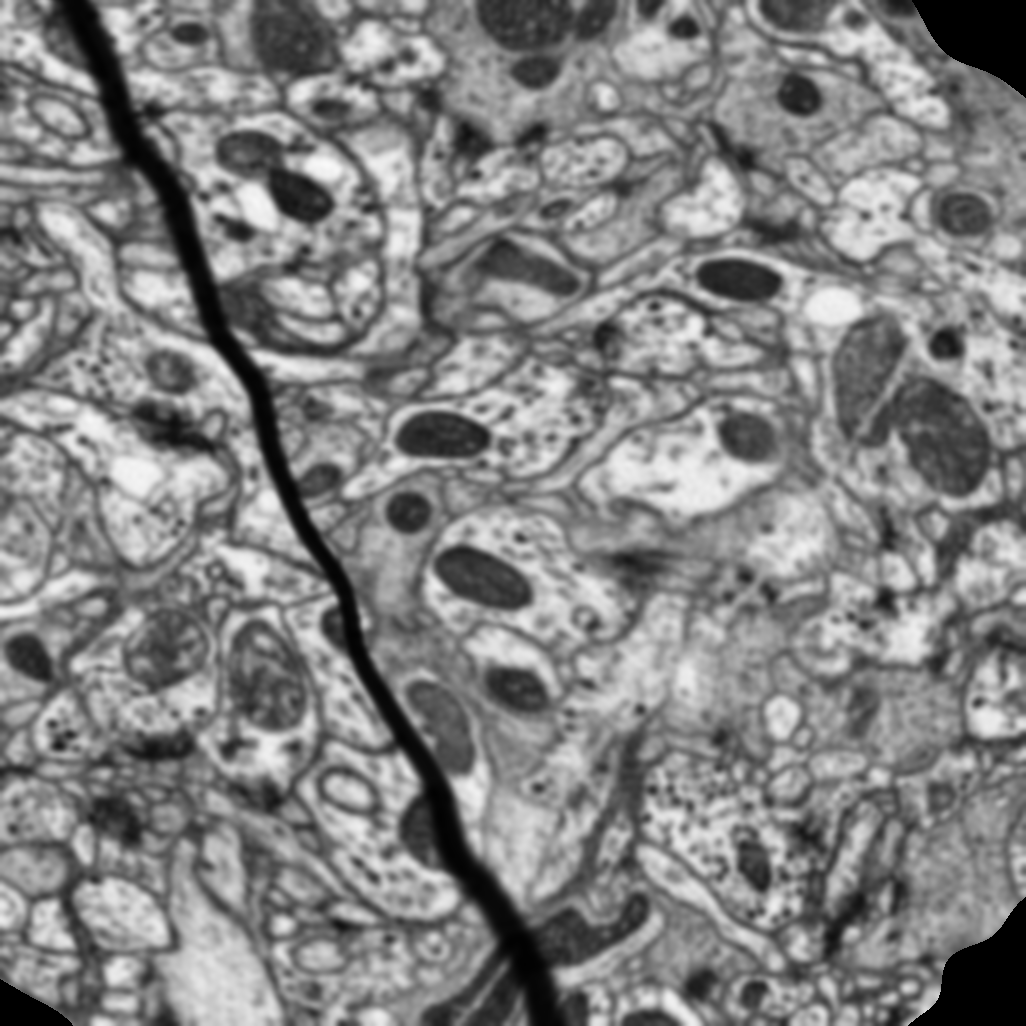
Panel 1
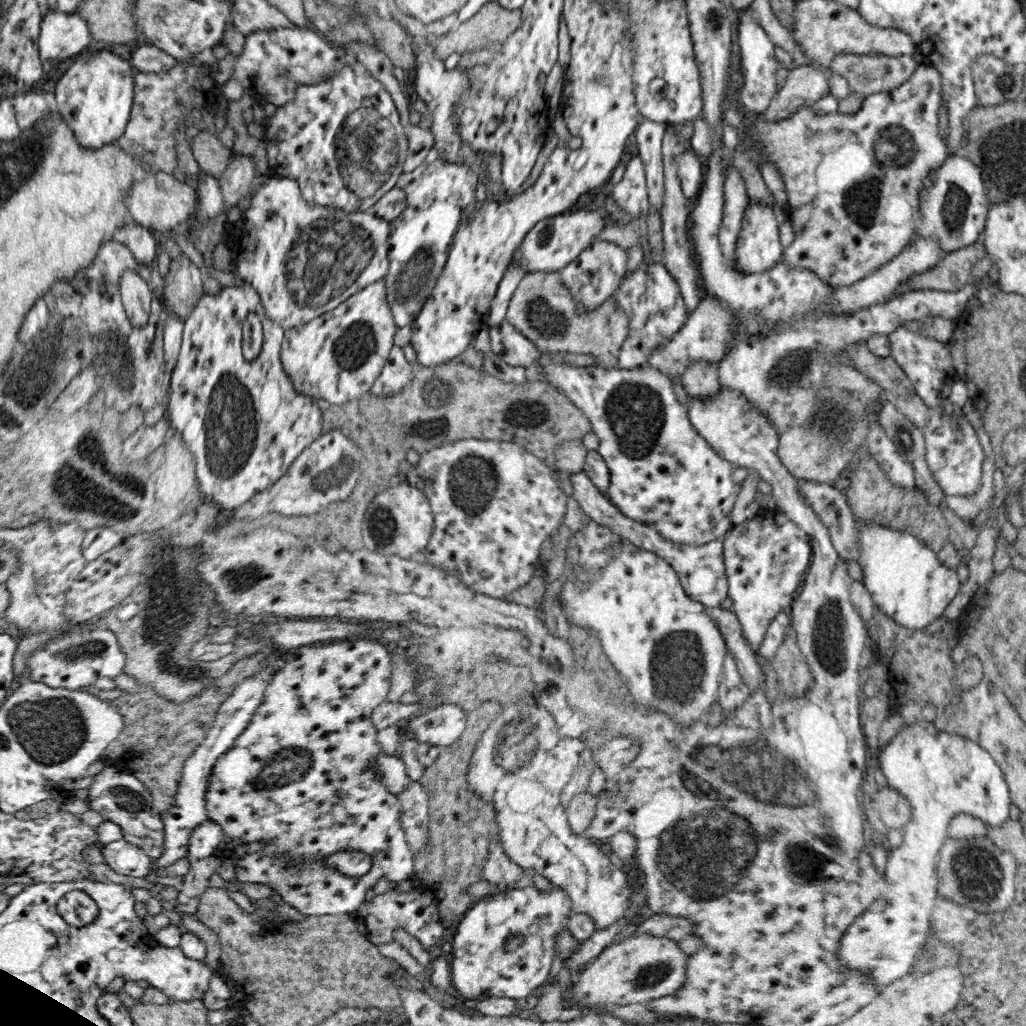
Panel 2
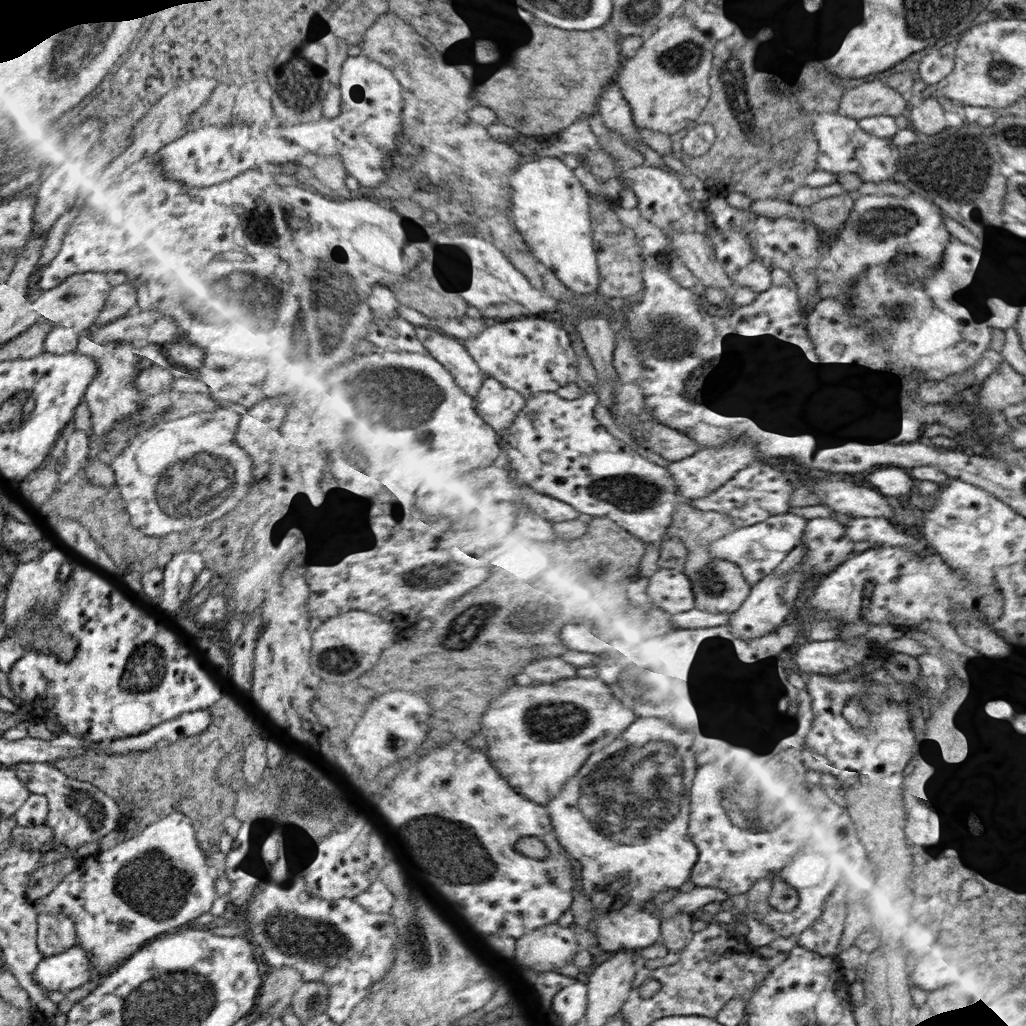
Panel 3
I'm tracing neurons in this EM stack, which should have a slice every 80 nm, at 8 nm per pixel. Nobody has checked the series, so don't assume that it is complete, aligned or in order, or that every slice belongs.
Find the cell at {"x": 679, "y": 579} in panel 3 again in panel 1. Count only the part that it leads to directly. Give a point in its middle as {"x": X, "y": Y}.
{"x": 322, "y": 518}

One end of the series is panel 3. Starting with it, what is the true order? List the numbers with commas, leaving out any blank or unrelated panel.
3, 2, 1

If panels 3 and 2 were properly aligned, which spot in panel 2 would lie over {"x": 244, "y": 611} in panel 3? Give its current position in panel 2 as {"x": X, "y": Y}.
{"x": 424, "y": 639}

